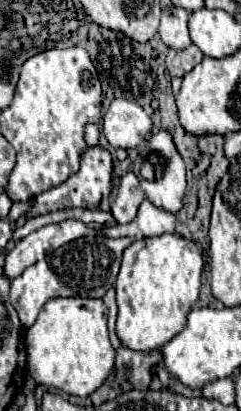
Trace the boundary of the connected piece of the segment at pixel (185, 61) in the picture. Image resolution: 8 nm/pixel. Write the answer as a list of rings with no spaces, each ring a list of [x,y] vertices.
[[[189,45],[189,47],[183,49],[183,51],[169,49],[169,55],[167,55],[167,71],[169,71],[171,77],[183,77],[183,75],[189,73],[201,59],[203,59],[203,53],[201,53],[195,45]]]

